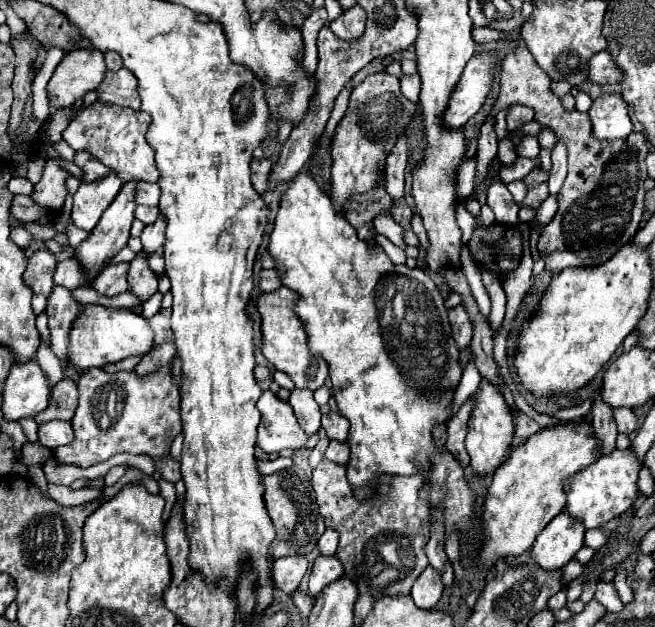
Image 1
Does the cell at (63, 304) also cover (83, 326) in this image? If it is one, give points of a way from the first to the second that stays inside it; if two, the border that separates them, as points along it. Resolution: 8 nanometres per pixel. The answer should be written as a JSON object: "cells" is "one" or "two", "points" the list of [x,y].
{"cells":"two","points":[[83,306],[80,316],[74,321],[68,349],[68,359],[74,364],[76,369],[83,372]]}

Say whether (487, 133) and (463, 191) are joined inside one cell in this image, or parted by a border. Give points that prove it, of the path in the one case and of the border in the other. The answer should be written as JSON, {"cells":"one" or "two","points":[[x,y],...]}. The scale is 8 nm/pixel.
{"cells":"two","points":[[475,157],[478,160],[477,176],[475,180],[475,183],[477,184]]}

